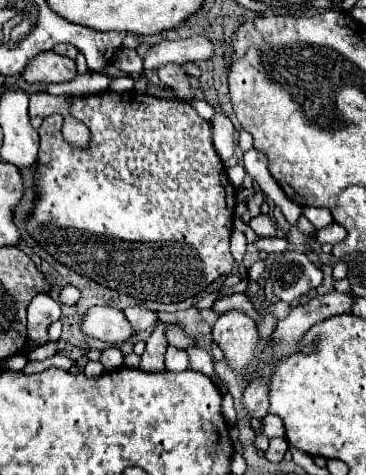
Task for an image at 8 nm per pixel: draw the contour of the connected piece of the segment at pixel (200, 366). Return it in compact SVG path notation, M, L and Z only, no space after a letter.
M193 345L193 347L189 347L189 349L187 349L187 357L189 357L189 369L191 369L191 371L199 371L199 373L207 375L209 379L213 379L213 383L219 385L219 381L215 379L212 356L205 351L203 345Z

